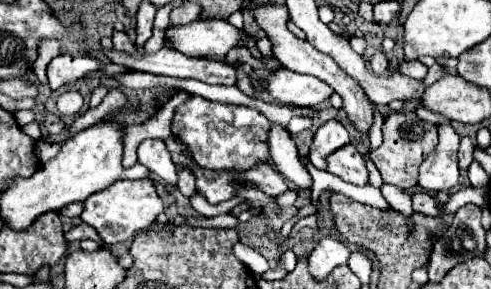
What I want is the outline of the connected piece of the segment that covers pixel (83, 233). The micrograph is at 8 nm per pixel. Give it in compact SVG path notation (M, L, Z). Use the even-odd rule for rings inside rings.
M81 223L79 227L73 227L69 233L65 235L71 235L71 237L87 237L87 239L93 239L99 243L99 235L95 235L95 231L91 231L91 227L87 227L85 223Z

